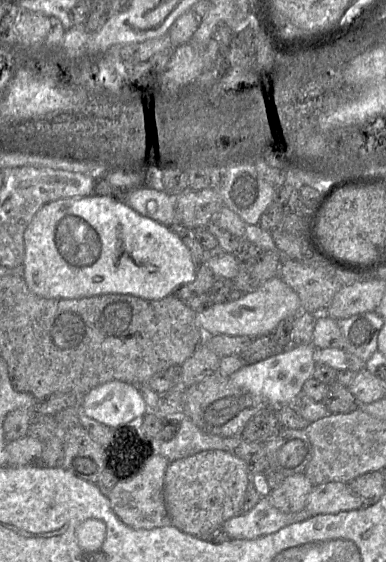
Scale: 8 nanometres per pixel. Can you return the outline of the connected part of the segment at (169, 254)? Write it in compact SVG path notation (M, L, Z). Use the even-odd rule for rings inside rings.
M95 194L45 204L26 228L24 246L24 280L34 294L47 299L128 294L160 300L173 296L177 286L192 282L198 266L182 240L163 224L140 215L126 203Z

